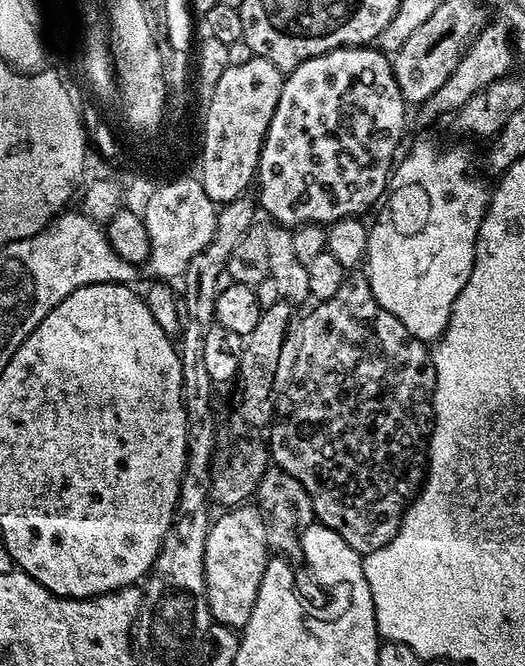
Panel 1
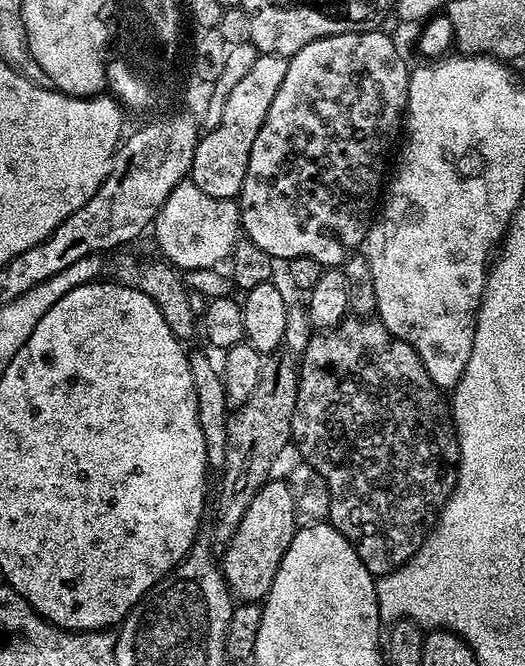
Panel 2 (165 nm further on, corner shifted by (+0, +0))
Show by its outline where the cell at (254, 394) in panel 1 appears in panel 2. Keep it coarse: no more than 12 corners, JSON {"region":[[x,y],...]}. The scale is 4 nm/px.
{"region":[[261,363],[228,417],[212,547],[227,548],[292,439],[297,381]]}

